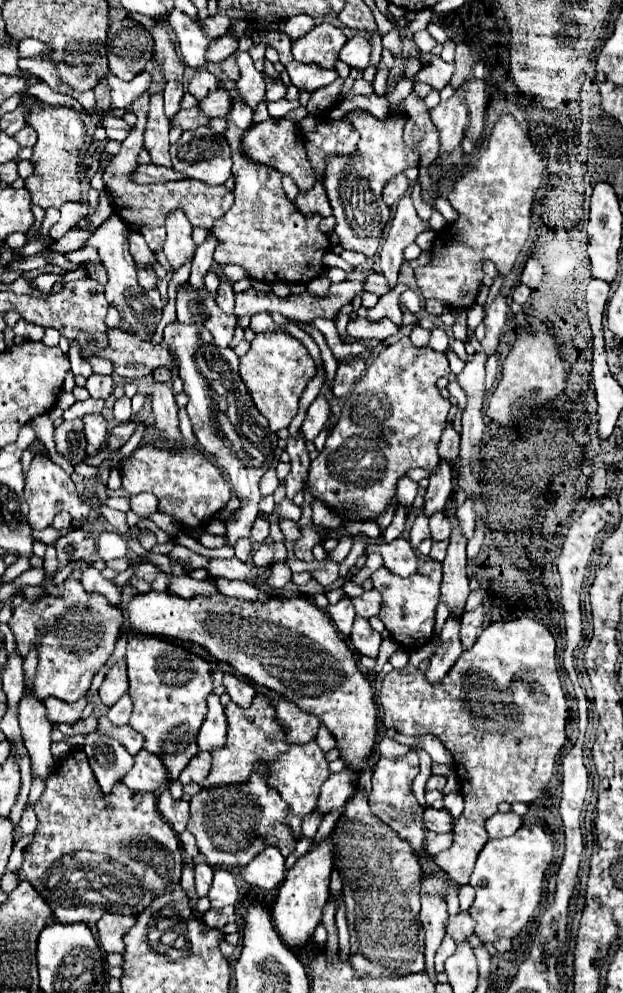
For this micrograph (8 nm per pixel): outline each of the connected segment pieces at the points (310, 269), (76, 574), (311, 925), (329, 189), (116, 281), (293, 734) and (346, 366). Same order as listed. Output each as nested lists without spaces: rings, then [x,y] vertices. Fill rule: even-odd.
[[[233,80],[219,82],[219,88],[227,90],[231,96],[231,110],[225,116],[227,130],[223,136],[231,144],[233,152],[235,202],[211,230],[215,236],[219,236],[213,260],[217,264],[239,264],[249,272],[251,278],[261,282],[309,282],[323,274],[321,258],[329,248],[327,236],[317,228],[321,216],[311,216],[311,220],[299,216],[293,202],[285,198],[279,172],[271,172],[271,168],[259,168],[259,164],[247,164],[247,160],[243,160],[243,154],[239,152],[239,136],[243,136],[243,132],[253,124],[253,110],[239,96],[237,84]]]
[[[81,564],[79,570],[73,570],[65,580],[65,592],[61,596],[55,594],[43,594],[39,602],[27,602],[23,600],[21,606],[13,610],[13,616],[9,620],[9,626],[15,634],[15,642],[19,638],[19,648],[25,650],[19,652],[23,658],[29,648],[35,648],[39,654],[39,664],[35,670],[35,678],[29,682],[29,688],[33,696],[43,702],[49,696],[55,696],[65,702],[75,702],[81,696],[87,694],[93,676],[99,672],[99,668],[109,660],[113,654],[115,642],[119,638],[121,626],[123,626],[123,614],[117,606],[109,604],[107,598],[101,594],[91,594],[81,584],[81,574],[91,564]],[[21,638],[27,640],[25,648],[21,648]],[[65,644],[93,644],[93,650],[77,652],[69,650]]]
[[[323,838],[321,842],[311,844],[309,852],[301,856],[295,866],[287,872],[285,882],[279,888],[279,896],[273,904],[273,924],[285,946],[297,950],[303,946],[315,932],[315,926],[321,922],[323,906],[329,898],[329,876],[333,870],[333,842],[331,838]]]
[[[351,112],[347,120],[361,136],[357,156],[333,156],[327,160],[323,186],[337,220],[333,232],[337,234],[341,248],[371,258],[377,254],[383,228],[389,222],[389,208],[381,200],[381,190],[389,178],[401,174],[409,166],[417,166],[419,154],[403,142],[403,126],[407,122],[407,116],[403,114],[389,114],[385,120],[379,120],[367,112]]]
[[[111,214],[95,232],[93,236],[89,238],[89,246],[95,246],[99,256],[101,256],[101,262],[109,274],[109,282],[105,286],[105,296],[111,304],[117,306],[117,310],[121,312],[123,316],[123,322],[127,322],[133,332],[143,338],[143,340],[149,340],[149,334],[155,332],[159,320],[161,320],[161,310],[163,310],[163,302],[161,302],[161,296],[157,290],[143,290],[139,284],[137,284],[137,270],[135,270],[135,260],[129,252],[129,226],[127,222],[119,216],[119,214]]]
[[[285,698],[273,700],[273,706],[277,710],[279,722],[287,728],[287,742],[289,744],[305,744],[307,740],[313,740],[319,730],[319,718],[299,710],[295,704],[291,704]]]
[[[347,358],[347,360],[339,360],[339,368],[335,374],[335,380],[331,384],[331,392],[335,396],[345,396],[349,392],[349,388],[357,382],[357,378],[361,378],[363,370],[365,370],[365,360],[363,358]]]

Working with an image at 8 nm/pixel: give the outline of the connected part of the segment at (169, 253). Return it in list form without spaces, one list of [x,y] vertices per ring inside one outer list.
[[[179,208],[179,210],[169,212],[165,220],[165,230],[167,230],[167,238],[165,238],[163,252],[169,264],[177,270],[195,254],[195,242],[191,238],[193,226],[189,224],[185,212]]]

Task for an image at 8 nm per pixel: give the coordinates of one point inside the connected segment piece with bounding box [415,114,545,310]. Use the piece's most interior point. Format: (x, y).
(494, 200)

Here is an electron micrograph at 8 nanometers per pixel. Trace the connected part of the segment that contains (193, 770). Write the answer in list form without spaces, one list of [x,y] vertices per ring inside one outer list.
[[[199,752],[199,756],[195,756],[195,760],[191,760],[191,764],[187,764],[187,768],[181,772],[179,780],[181,784],[189,784],[189,782],[203,782],[207,778],[211,770],[211,754],[209,752]]]

